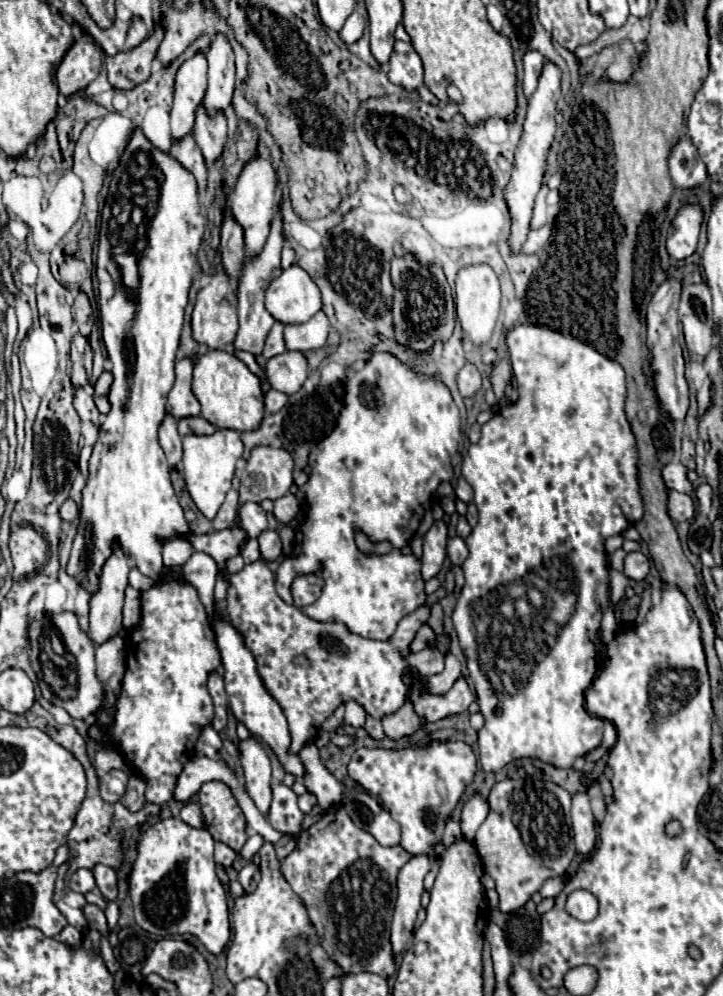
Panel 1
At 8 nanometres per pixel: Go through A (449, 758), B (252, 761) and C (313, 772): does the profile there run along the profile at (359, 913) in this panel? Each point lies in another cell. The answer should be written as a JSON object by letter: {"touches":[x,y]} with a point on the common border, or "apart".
{"A":{"touches":[406,850]},"B":"apart","C":{"touches":[332,807]}}

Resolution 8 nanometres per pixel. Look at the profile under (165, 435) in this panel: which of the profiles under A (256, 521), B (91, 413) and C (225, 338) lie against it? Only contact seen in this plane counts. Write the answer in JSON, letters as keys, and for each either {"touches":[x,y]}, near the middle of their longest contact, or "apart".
{"A":"apart","B":"apart","C":"apart"}

